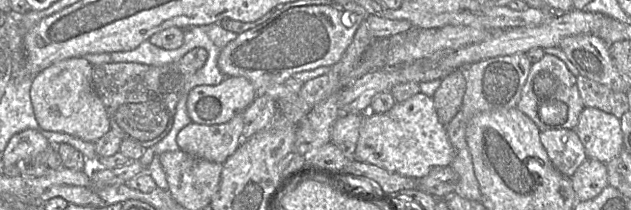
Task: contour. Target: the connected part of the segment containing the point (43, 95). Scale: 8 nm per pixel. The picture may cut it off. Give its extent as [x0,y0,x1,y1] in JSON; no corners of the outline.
[30,57,111,142]

